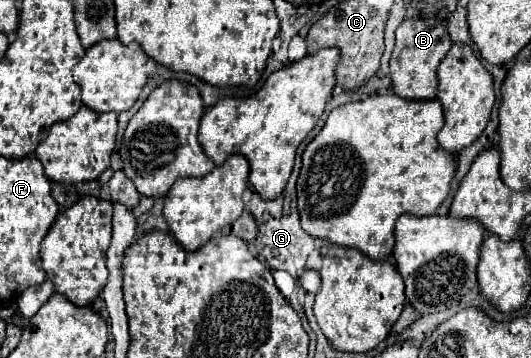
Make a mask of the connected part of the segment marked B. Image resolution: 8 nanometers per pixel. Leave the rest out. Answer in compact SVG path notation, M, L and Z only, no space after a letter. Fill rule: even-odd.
M438 18L406 20L396 30L396 46L390 58L392 92L406 100L432 100L436 98L436 68L452 48L446 26Z

